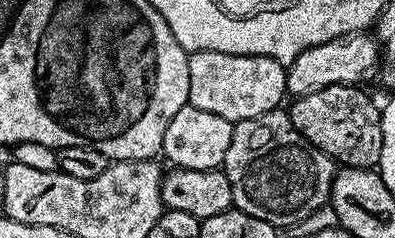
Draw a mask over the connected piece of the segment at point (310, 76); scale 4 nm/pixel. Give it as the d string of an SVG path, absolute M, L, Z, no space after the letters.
M350 34L340 36L331 42L323 42L323 46L311 46L295 58L295 62L287 65L285 86L290 97L296 98L315 94L315 90L323 90L327 86L340 84L360 85L369 75L374 75L379 64L379 45L372 35Z

